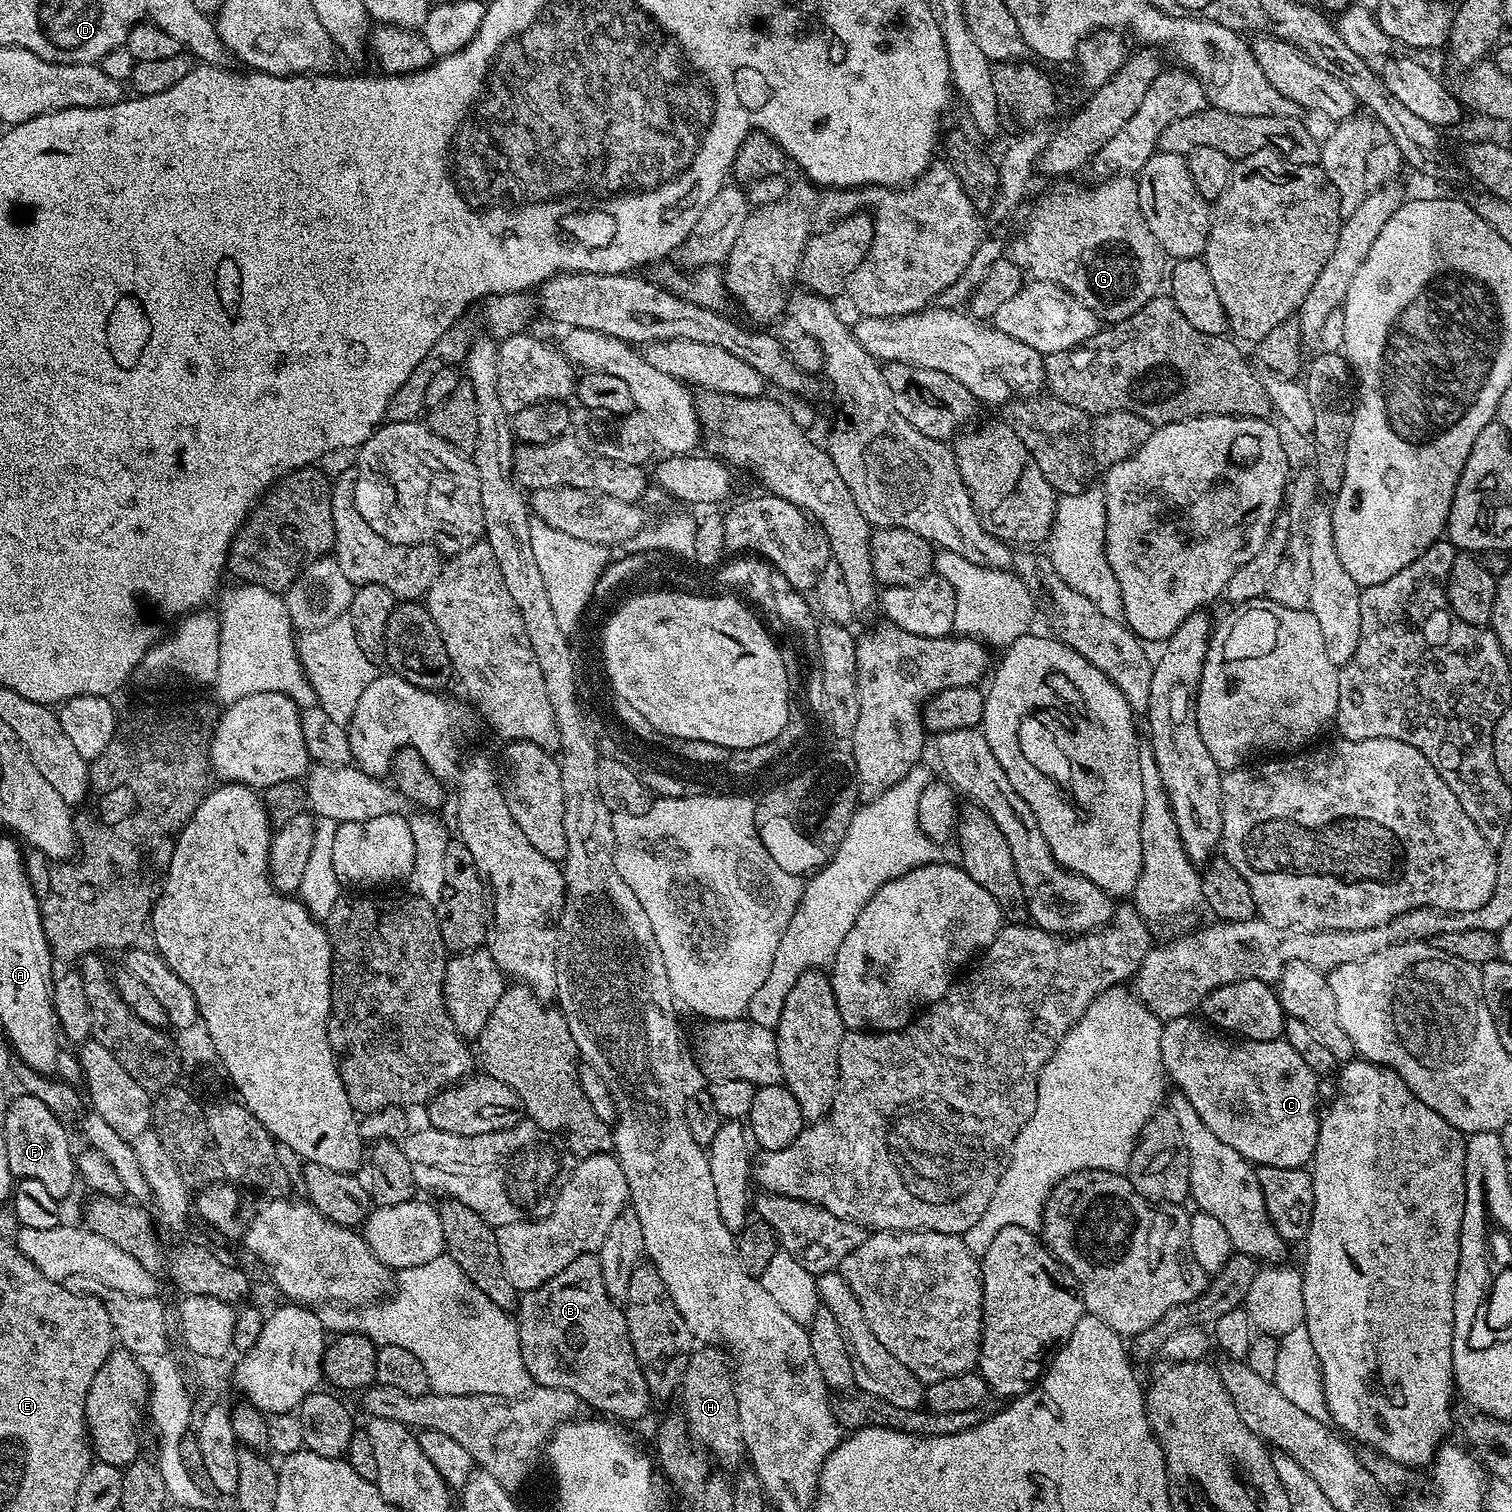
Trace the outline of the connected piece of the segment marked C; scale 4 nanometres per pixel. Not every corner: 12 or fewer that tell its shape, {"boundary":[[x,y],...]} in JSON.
{"boundary":[[1164,1024],[1167,1079],[1256,1166],[1316,1153],[1318,1077],[1285,1039]]}

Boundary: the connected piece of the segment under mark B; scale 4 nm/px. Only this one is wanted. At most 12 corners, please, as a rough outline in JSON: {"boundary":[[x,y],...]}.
{"boundary":[[599,1255],[518,1300],[533,1385],[616,1422],[654,1401]]}

